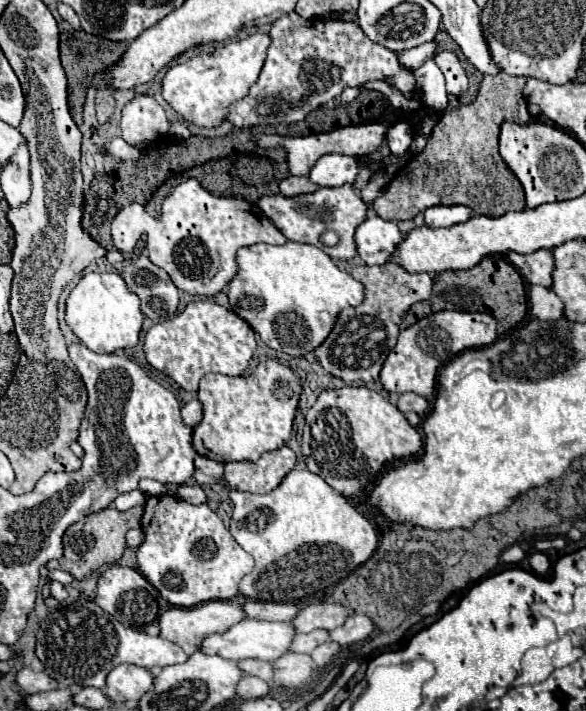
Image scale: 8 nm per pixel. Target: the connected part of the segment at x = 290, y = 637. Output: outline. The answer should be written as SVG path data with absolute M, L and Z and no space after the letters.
M242 619L236 623L226 635L210 635L204 639L202 653L206 655L220 655L224 659L262 659L262 661L276 661L282 657L296 637L292 623L278 623L278 621L262 621L262 619Z

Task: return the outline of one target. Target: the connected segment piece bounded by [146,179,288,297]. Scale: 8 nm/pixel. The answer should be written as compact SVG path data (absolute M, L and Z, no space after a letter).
M186 179L164 199L160 219L150 217L146 223L146 233L148 233L146 249L150 261L160 269L164 269L180 291L186 291L190 295L204 295L204 297L218 295L236 277L238 273L236 251L240 247L248 247L254 243L284 245L288 241L254 203L238 197L214 197L212 193L204 191L196 179Z

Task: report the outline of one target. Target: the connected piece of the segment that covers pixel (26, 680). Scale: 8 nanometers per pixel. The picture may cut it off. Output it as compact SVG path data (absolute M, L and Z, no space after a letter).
M24 667L22 671L18 671L16 681L18 681L18 685L22 687L22 691L24 691L26 695L34 695L34 693L58 689L58 681L56 681L56 679L52 679L52 677L46 675L46 673L36 673L36 671L32 671L30 667Z

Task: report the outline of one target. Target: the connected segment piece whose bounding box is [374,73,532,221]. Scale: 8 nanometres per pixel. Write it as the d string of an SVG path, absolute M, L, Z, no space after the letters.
M506 73L486 75L480 83L476 101L444 113L434 127L426 149L414 155L414 159L398 171L388 185L388 191L374 201L374 211L386 221L412 219L434 205L466 205L474 215L486 217L524 211L526 199L522 185L498 153L498 135L502 123L510 119L510 113L524 113L524 125L532 119L522 95L526 81L526 77L512 77Z

